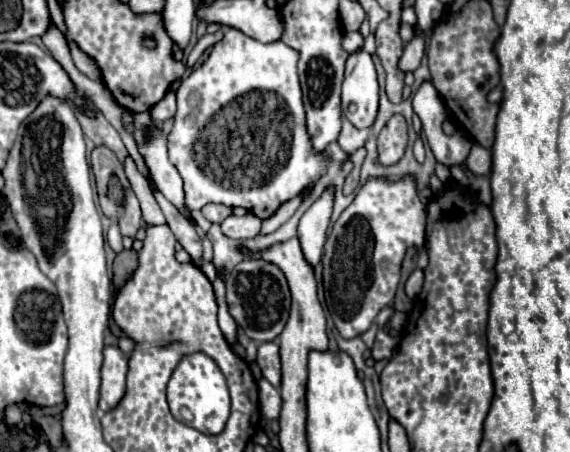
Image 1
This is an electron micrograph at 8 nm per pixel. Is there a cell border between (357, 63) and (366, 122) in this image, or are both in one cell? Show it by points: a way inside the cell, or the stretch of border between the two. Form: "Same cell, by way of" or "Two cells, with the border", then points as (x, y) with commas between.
Same cell, by way of (371, 114)

